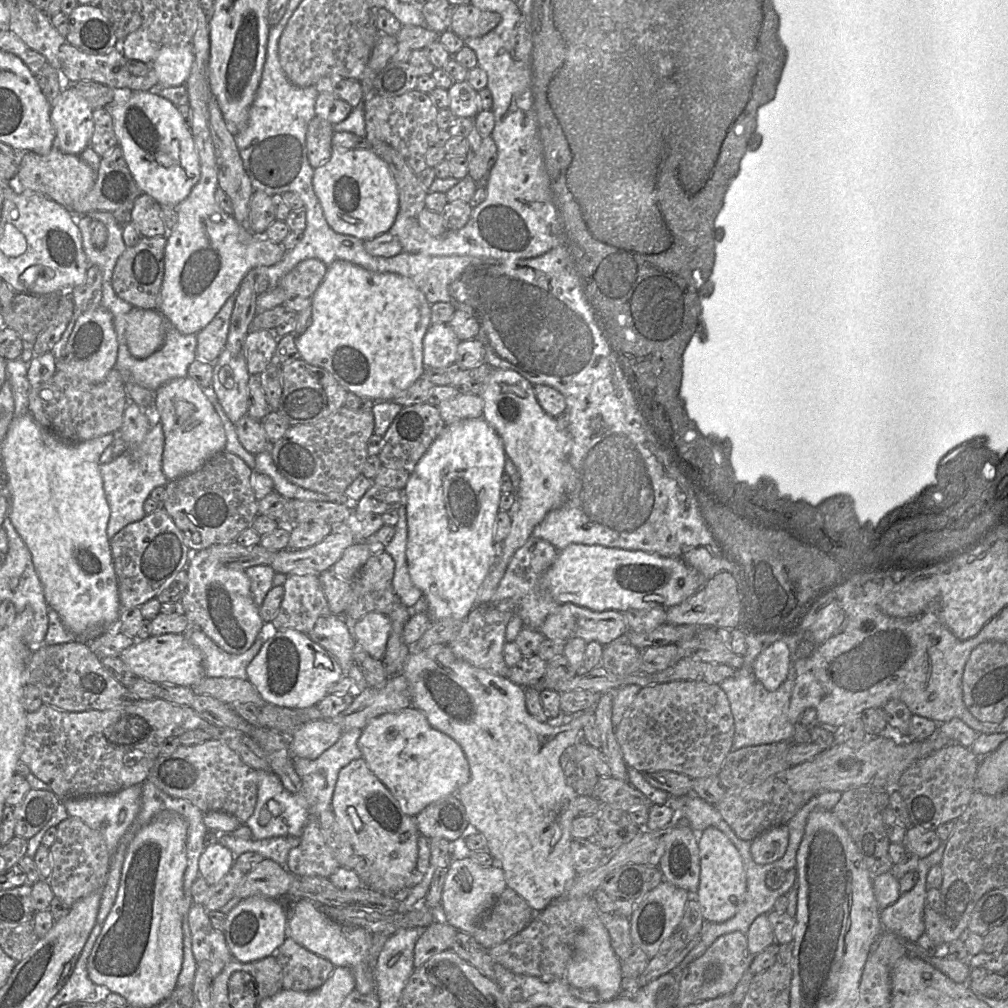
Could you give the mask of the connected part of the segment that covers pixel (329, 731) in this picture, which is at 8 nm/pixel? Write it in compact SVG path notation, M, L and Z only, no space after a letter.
M331 720L307 722L288 739L289 750L293 757L314 760L334 745L342 734L342 727Z

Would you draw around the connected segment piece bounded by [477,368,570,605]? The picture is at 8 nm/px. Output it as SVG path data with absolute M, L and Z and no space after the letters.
M493 368L480 397L484 402L483 418L502 439L506 457L514 463L520 475L516 500L508 511L511 528L503 541L502 556L492 566L477 595L479 605L491 605L491 599L515 552L524 545L544 517L565 501L570 486L570 437L567 430L560 430L555 418L541 408L533 385L513 370Z

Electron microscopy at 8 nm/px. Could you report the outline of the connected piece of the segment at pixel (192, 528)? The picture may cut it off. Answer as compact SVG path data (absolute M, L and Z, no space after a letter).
M223 450L197 471L170 480L165 485L163 507L182 532L189 549L204 550L212 545L235 541L258 515L258 501L251 486L253 470L237 455Z

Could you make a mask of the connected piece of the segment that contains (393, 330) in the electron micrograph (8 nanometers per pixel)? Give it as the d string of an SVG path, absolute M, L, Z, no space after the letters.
M336 261L328 266L326 277L316 291L310 306L298 313L300 315L299 322L292 335L301 359L312 366L326 369L348 392L374 401L391 401L399 393L410 387L425 372L423 339L431 325L431 304L427 301L424 293L407 277L395 273L374 273L347 261Z

